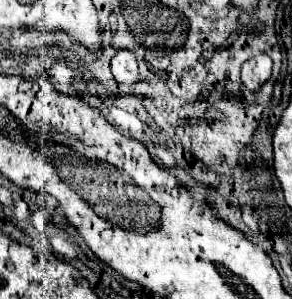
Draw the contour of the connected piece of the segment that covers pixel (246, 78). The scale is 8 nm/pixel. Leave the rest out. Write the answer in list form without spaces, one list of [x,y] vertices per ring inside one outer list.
[[[271,58],[265,60],[247,60],[241,66],[241,82],[249,90],[257,90],[271,76]]]

